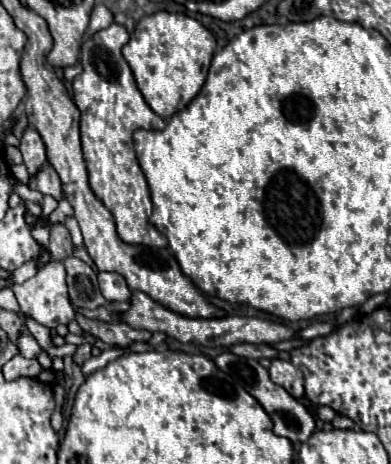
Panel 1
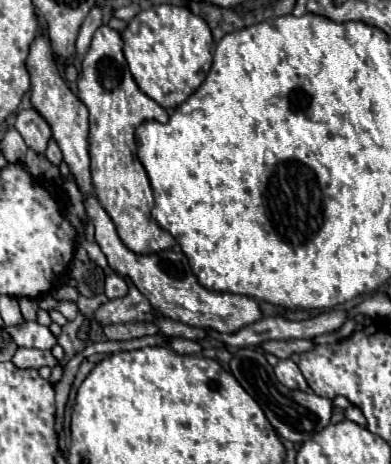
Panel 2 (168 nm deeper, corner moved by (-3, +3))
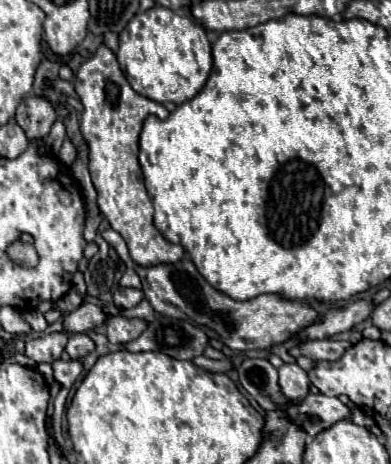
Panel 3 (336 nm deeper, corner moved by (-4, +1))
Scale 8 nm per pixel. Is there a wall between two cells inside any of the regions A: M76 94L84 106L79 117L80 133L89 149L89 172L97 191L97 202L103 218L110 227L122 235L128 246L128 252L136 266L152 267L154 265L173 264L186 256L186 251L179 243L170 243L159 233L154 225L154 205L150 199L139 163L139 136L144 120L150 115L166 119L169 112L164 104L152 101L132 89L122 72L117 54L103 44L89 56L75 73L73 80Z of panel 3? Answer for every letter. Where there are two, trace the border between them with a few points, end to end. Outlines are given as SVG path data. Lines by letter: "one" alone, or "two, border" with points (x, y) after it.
A: one

